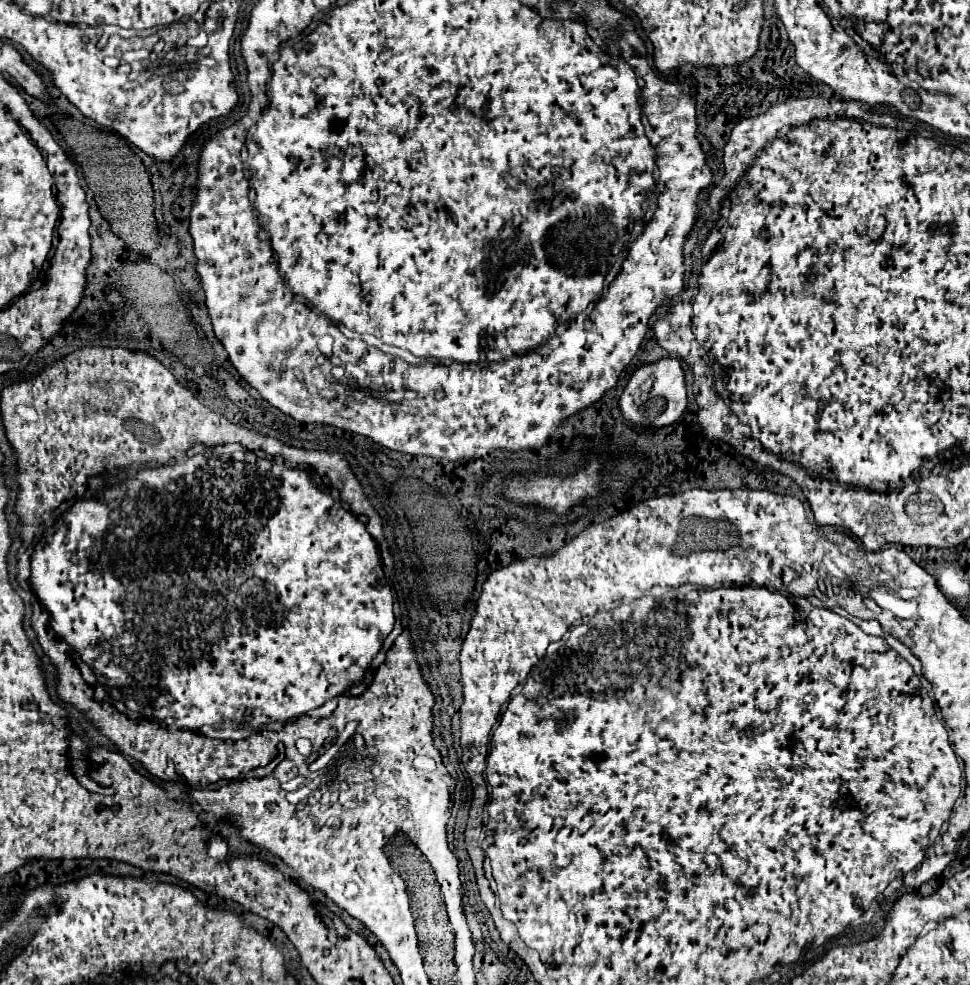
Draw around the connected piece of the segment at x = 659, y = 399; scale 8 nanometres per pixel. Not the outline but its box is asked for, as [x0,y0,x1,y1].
[619,358,687,426]

